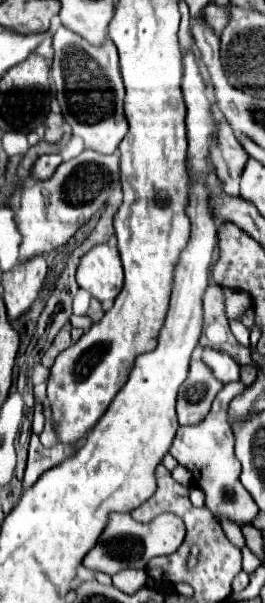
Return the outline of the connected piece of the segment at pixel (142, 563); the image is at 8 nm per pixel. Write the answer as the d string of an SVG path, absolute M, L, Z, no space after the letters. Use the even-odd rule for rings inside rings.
M112 514L104 532L100 534L100 540L96 542L96 546L84 556L82 566L90 568L90 570L98 570L98 572L106 572L106 574L116 574L120 570L126 568L136 568L136 570L144 570L148 560L154 556L166 556L176 552L176 548L182 544L186 534L186 526L180 520L180 516L176 514L162 514L156 520L142 524L136 522L130 514Z

